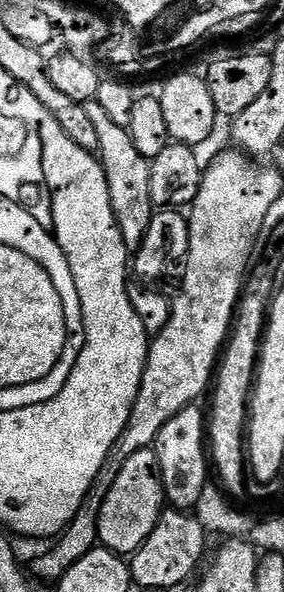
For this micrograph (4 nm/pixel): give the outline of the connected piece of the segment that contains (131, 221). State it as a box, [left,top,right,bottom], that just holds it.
[83,98,155,253]

